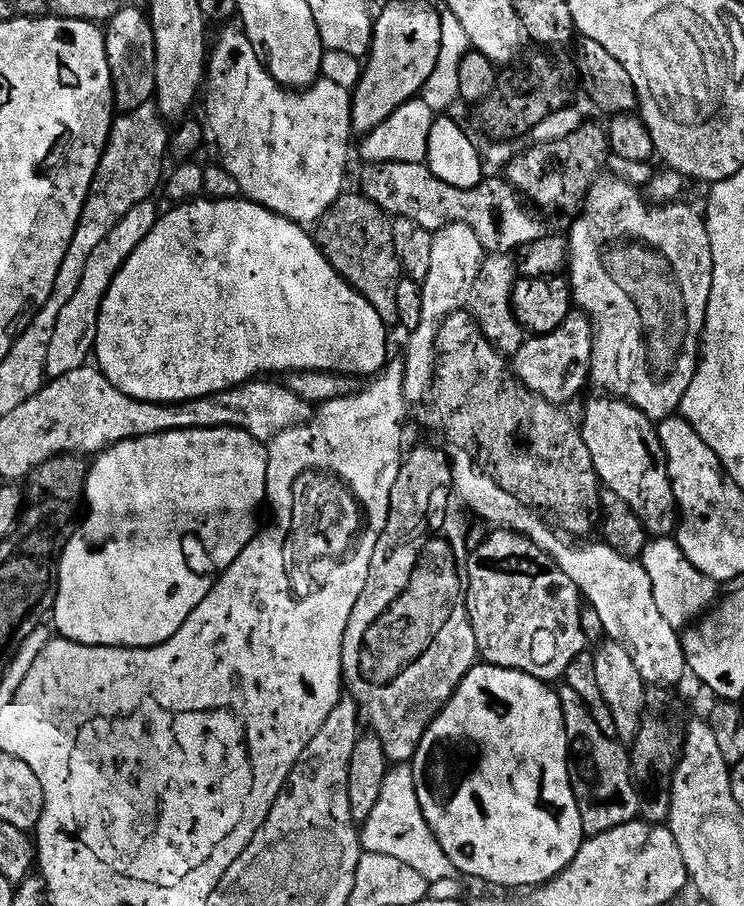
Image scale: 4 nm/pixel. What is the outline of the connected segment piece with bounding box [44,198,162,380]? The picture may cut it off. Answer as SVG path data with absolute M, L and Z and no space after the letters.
M149 198L138 202L131 208L102 238L102 243L90 254L86 262L86 274L82 274L82 282L78 282L78 290L74 290L74 298L62 306L62 314L58 314L58 322L54 326L54 338L50 338L50 350L46 354L45 377L48 380L62 378L62 374L70 374L70 370L85 367L93 359L98 334L98 318L102 310L102 302L114 282L114 278L122 270L122 266L138 250L138 246L154 230L160 221L161 209L156 209L155 199Z

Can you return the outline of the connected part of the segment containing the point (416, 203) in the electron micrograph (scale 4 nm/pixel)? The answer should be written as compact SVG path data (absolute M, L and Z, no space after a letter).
M424 162L372 164L365 168L360 176L359 191L362 195L378 206L402 212L402 218L412 220L430 233L439 232L447 224L465 224L474 230L474 234L478 234L478 242L482 242L488 254L512 254L530 242L538 242L538 238L549 235L550 228L543 220L545 217L533 210L529 201L507 179L485 178L476 188L459 188L442 182Z

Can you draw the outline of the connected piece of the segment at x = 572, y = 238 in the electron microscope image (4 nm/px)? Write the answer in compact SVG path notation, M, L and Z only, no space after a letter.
M601 175L596 183L592 185L588 195L584 198L582 211L575 217L577 220L572 224L572 233L567 233L566 236L568 241L567 271L570 273L572 298L575 307L592 322L594 354L592 355L591 383L604 388L600 390L611 394L613 397L628 401L638 410L645 412L652 421L661 422L660 420L666 419L667 416L673 415L675 417L679 413L682 398L686 394L686 390L690 390L690 382L694 382L696 367L700 365L704 323L708 313L708 303L712 293L712 275L714 274L710 234L708 233L705 217L701 213L699 216L694 209L687 208L684 202L673 202L671 204L649 203L645 193L637 185L629 184L627 179L621 178L619 175L617 175L618 177L608 175Z

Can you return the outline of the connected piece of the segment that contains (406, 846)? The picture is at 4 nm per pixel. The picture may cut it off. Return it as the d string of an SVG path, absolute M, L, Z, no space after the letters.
M396 766L389 771L388 777L386 778L386 782L382 786L382 794L380 795L380 798L376 805L374 806L374 810L370 815L366 817L366 819L363 821L362 824L362 848L364 852L373 852L374 854L386 854L390 858L398 858L398 862L406 862L406 866L414 866L414 870L418 870L418 874L422 874L425 876L425 878L428 879L428 881L433 880L441 880L442 878L450 878L450 875L448 875L448 872L457 872L455 866L451 866L448 868L448 865L451 864L450 858L448 857L446 860L444 860L443 856L440 856L440 852L442 851L442 846L440 843L436 841L436 835L433 834L433 832L430 830L430 826L426 822L426 818L424 817L422 820L420 820L420 817L423 816L422 814L422 806L420 805L420 801L422 799L421 793L416 793L416 776L414 773L411 772L411 767L408 766Z

